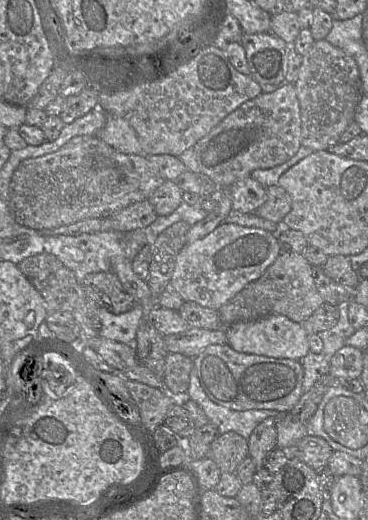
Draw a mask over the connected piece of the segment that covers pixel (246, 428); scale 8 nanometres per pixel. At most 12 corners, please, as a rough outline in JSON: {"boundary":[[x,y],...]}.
{"boundary":[[194,368],[186,397],[202,408],[219,434],[245,439],[264,419],[283,415],[266,409],[236,411],[216,404]]}

